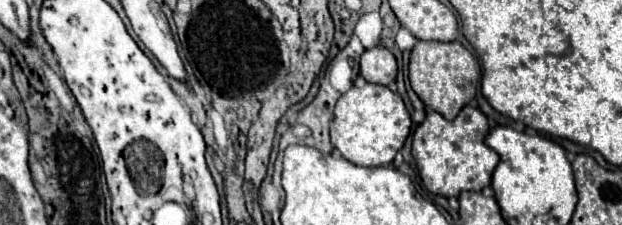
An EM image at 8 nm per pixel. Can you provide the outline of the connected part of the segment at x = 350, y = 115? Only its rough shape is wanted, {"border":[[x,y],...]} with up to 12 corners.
{"border":[[380,84],[340,96],[330,138],[358,166],[386,166],[410,134]]}

